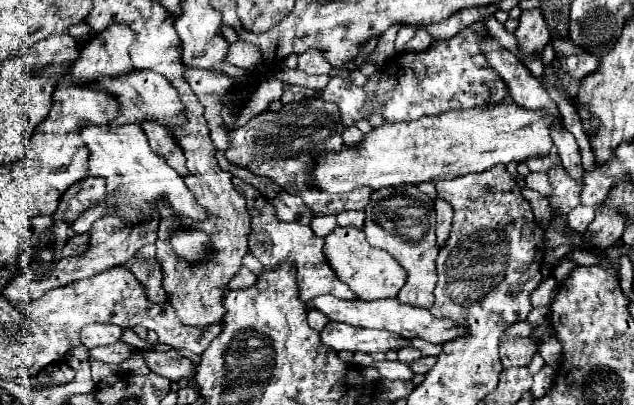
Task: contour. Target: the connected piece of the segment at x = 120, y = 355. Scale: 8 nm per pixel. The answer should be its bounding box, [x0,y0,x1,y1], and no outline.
[90,342,134,364]

